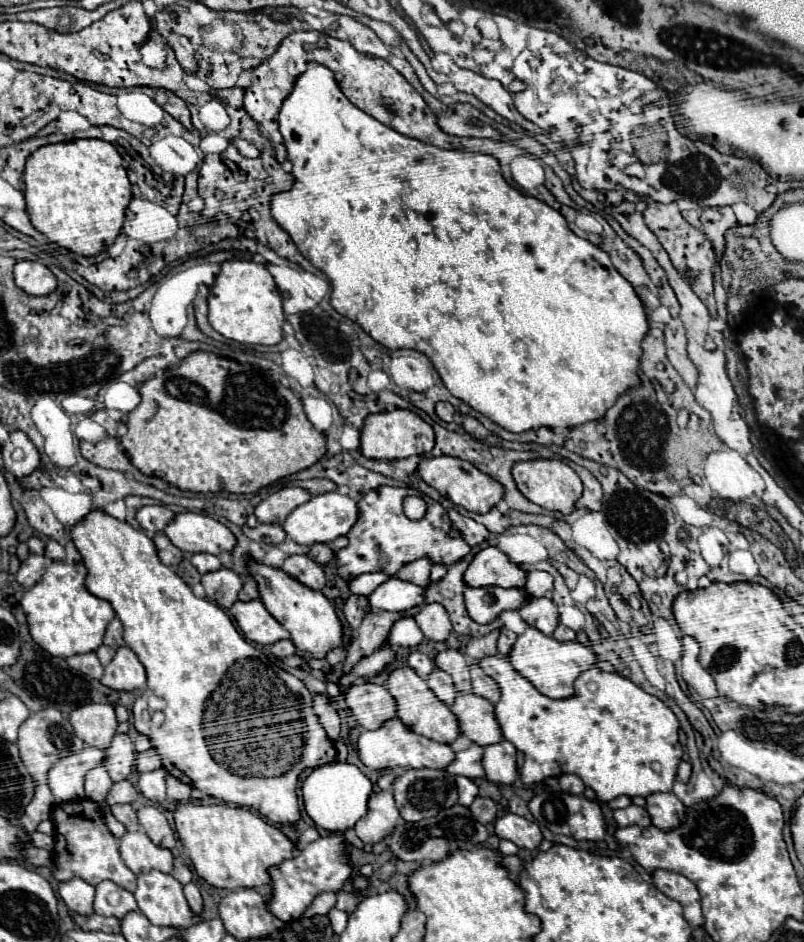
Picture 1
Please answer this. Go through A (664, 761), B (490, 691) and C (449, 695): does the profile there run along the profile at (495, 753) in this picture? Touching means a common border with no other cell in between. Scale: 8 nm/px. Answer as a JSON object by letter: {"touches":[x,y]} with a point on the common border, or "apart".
{"A":{"touches":[511,742]},"B":"apart","C":"apart"}

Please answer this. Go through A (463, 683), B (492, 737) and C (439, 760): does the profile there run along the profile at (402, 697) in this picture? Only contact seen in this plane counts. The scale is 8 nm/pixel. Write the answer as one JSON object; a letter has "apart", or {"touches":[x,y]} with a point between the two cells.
{"A":"apart","B":{"touches":[457,721]},"C":{"touches":[420,734]}}

